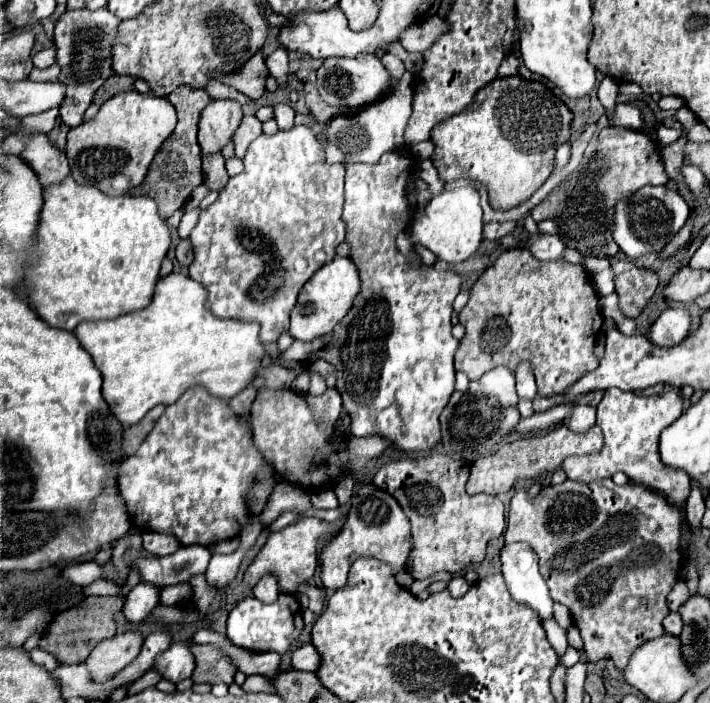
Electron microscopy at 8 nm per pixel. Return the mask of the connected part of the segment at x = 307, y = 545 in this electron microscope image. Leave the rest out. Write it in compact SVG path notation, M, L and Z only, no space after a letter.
M302 518L278 532L272 532L266 544L258 550L254 560L244 572L244 582L248 586L254 586L266 572L280 576L280 590L294 594L298 584L304 584L310 580L318 566L318 544L330 536L330 524L318 518Z

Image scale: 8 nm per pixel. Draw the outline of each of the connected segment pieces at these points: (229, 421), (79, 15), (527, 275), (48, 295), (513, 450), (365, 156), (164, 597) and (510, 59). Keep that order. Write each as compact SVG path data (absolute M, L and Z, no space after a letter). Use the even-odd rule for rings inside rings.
M192 388L186 390L176 404L166 406L162 418L154 424L136 454L122 462L118 470L118 486L122 498L126 500L130 520L142 530L174 534L184 546L208 546L216 540L240 534L246 526L250 512L244 504L244 494L256 482L262 462L264 458L258 454L258 448L254 448L252 432L238 420L228 404L210 396L204 388Z
M66 8L66 12L56 22L54 44L56 44L56 64L60 66L58 82L66 86L66 98L60 104L60 116L62 122L68 124L70 128L82 124L84 112L90 106L94 92L110 76L114 76L112 48L118 36L118 24L120 18L114 16L108 8L100 8L96 12L88 8L80 8L80 10Z
M522 248L502 252L498 260L488 270L484 270L484 274L470 288L470 298L460 312L460 324L466 328L466 334L454 354L454 368L464 372L470 380L478 380L478 376L496 366L506 366L516 372L520 362L528 362L536 374L538 394L556 396L564 394L586 372L598 368L594 344L604 324L598 308L598 294L584 268L566 260L542 262Z
M66 176L60 182L50 184L48 188L44 188L44 206L40 210L40 222L36 228L36 246L32 250L30 256L30 264L24 266L24 284L28 286L28 302L34 306L34 310L40 314L40 318L44 322L48 322L50 326L62 328L62 330L72 330L78 326L78 322L84 320L106 320L106 318L118 318L122 314L146 308L152 300L152 292L154 286L158 282L158 272L160 272L160 264L166 256L170 248L170 230L166 226L166 222L158 216L158 208L156 202L148 196L108 196L104 192L100 192L98 188L92 186L84 186L84 184L76 184L76 180L72 176Z
M558 424L546 436L520 438L514 442L506 442L494 454L474 460L474 464L470 468L470 480L466 484L466 492L468 494L480 494L480 492L502 494L502 492L508 492L512 488L514 480L518 480L518 478L526 480L526 478L534 478L542 472L552 472L564 462L564 458L574 456L574 454L598 452L602 448L602 444L604 444L604 436L602 436L602 430L598 426L592 426L590 430L578 434L578 432L572 432L566 424Z
M406 70L402 78L392 86L392 90L382 96L376 104L362 108L358 114L334 116L326 124L326 160L328 164L348 164L348 162L366 162L376 164L384 152L390 152L400 146L404 140L404 130L412 112L412 74ZM360 118L360 126L356 122Z
M178 584L178 586L166 586L160 590L160 604L166 606L178 606L184 598L190 596L190 584Z
M510 54L510 56L506 56L506 60L502 62L502 66L500 66L500 70L498 70L498 76L500 78L504 78L504 76L516 76L518 74L518 58L514 56L514 54Z

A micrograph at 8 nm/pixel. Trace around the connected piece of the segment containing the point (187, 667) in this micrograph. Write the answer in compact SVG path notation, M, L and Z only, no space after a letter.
M176 642L156 658L154 668L164 678L178 684L184 678L190 678L190 674L194 670L194 656L192 656L190 648L184 642Z

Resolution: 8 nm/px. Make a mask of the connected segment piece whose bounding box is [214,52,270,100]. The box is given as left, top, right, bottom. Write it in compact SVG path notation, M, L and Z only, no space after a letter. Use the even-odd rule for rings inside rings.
M258 52L254 58L250 58L242 72L234 74L234 76L220 76L220 74L214 74L216 80L220 80L222 84L228 84L228 86L234 86L236 90L244 92L246 96L250 96L252 100L260 98L264 92L266 92L266 78L268 78L268 66L266 66L266 58L262 52Z

